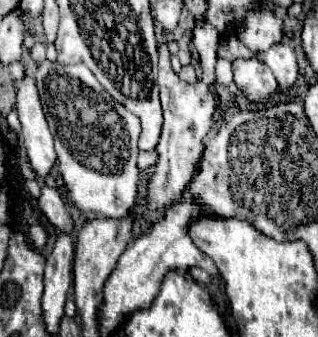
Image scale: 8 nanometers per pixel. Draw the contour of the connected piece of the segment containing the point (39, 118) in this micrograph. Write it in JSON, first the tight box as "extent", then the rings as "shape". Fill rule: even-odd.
{"extent":[16,77,56,177],"shape":[[[24,77],[16,85],[16,93],[18,93],[16,111],[22,121],[20,135],[22,135],[30,165],[36,171],[36,175],[46,177],[56,163],[56,151],[54,151],[52,133],[48,129],[44,111],[42,111],[40,99],[38,99],[34,79]]]}

